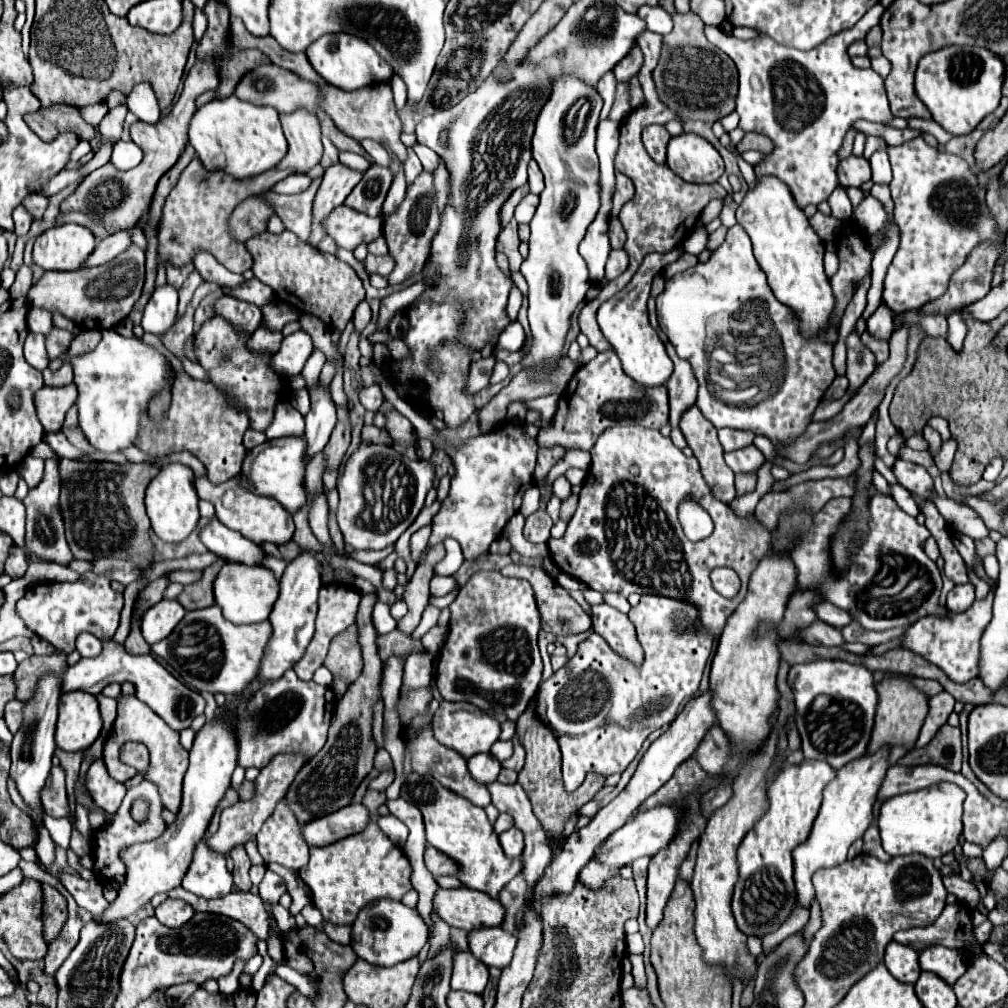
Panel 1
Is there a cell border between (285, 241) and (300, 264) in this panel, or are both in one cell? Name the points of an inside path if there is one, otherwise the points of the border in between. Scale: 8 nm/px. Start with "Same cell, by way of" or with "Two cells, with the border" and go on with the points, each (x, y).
Same cell, by way of (289, 253)

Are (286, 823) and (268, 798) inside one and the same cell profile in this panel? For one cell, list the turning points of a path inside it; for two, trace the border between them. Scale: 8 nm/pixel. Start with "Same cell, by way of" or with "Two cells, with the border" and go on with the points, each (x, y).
Two cells, with the border (256, 837), (256, 834), (262, 829), (264, 822), (272, 815), (276, 804), (280, 800), (285, 799)

